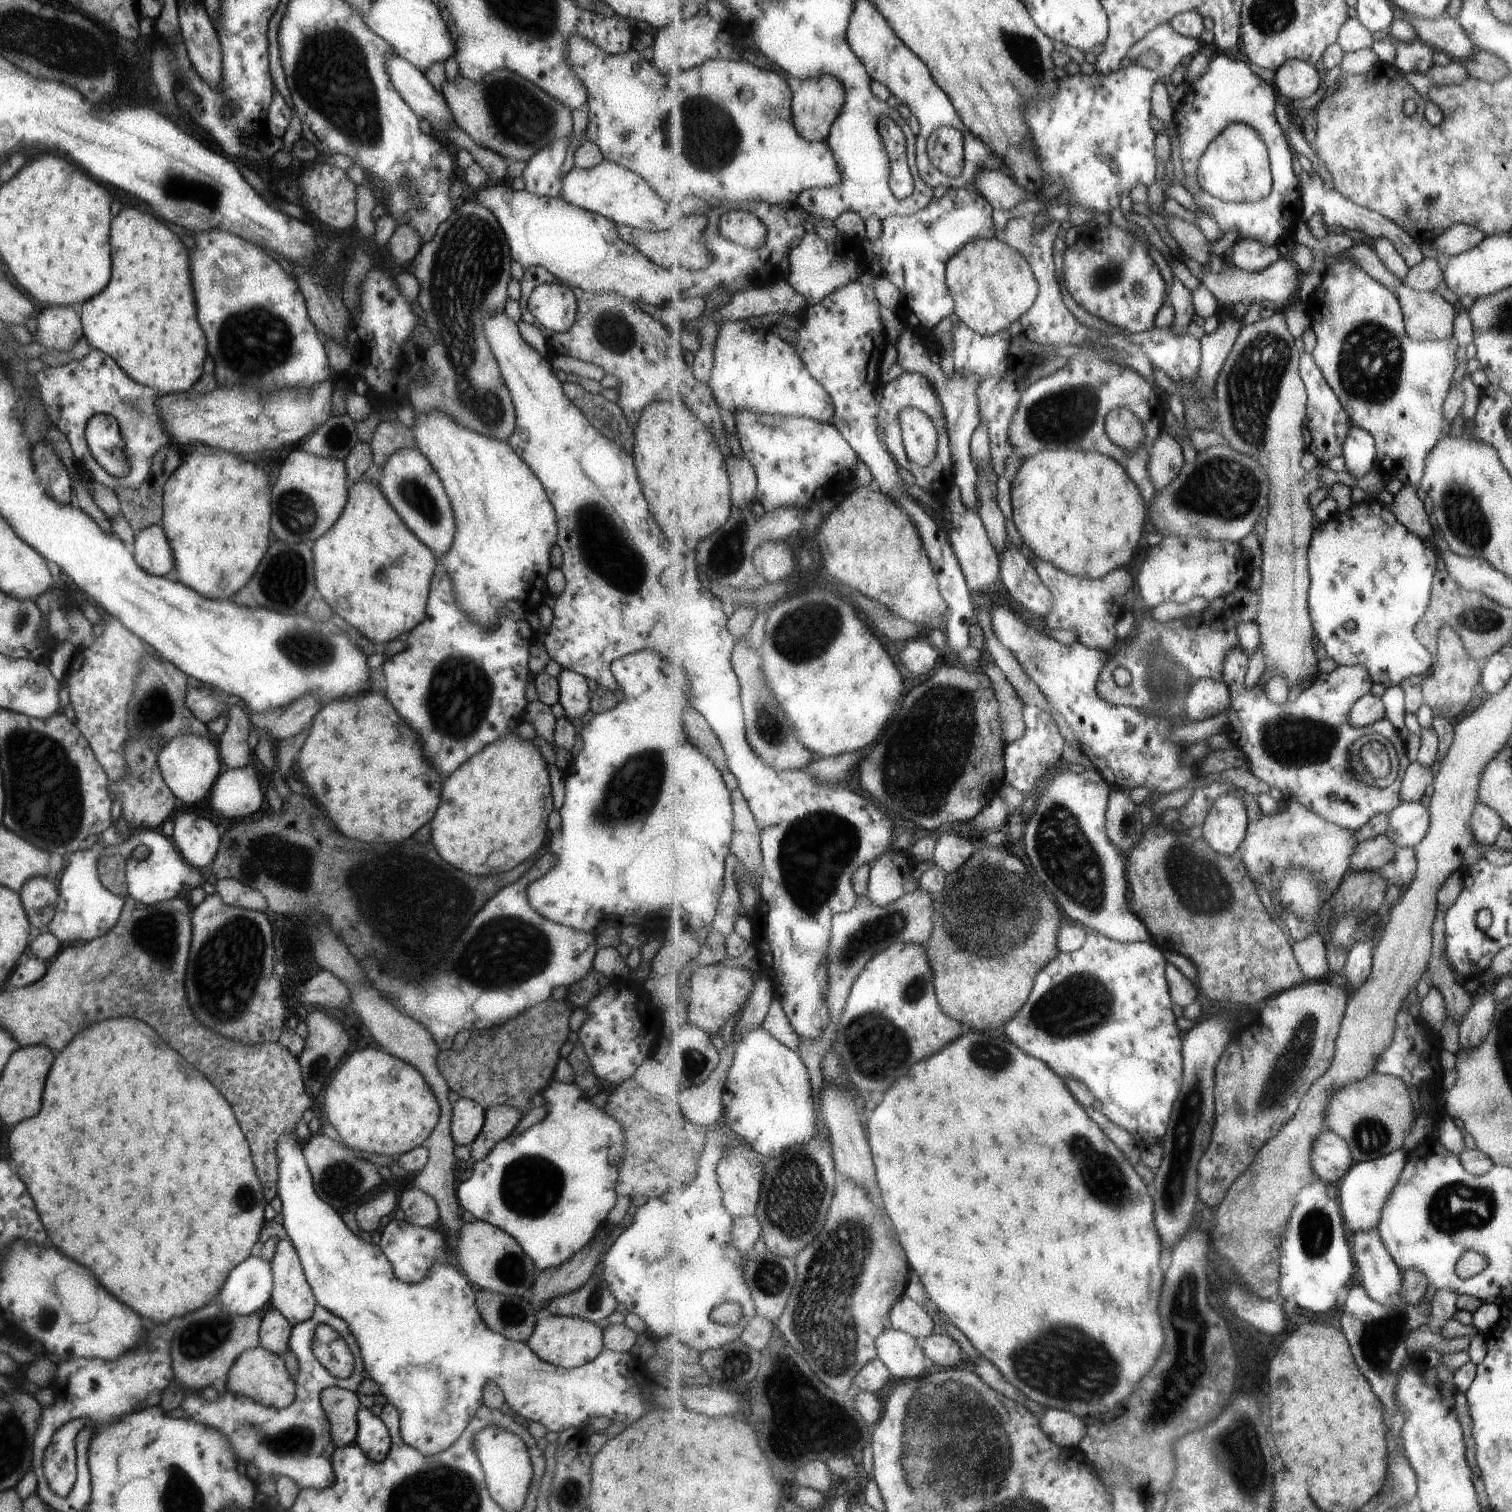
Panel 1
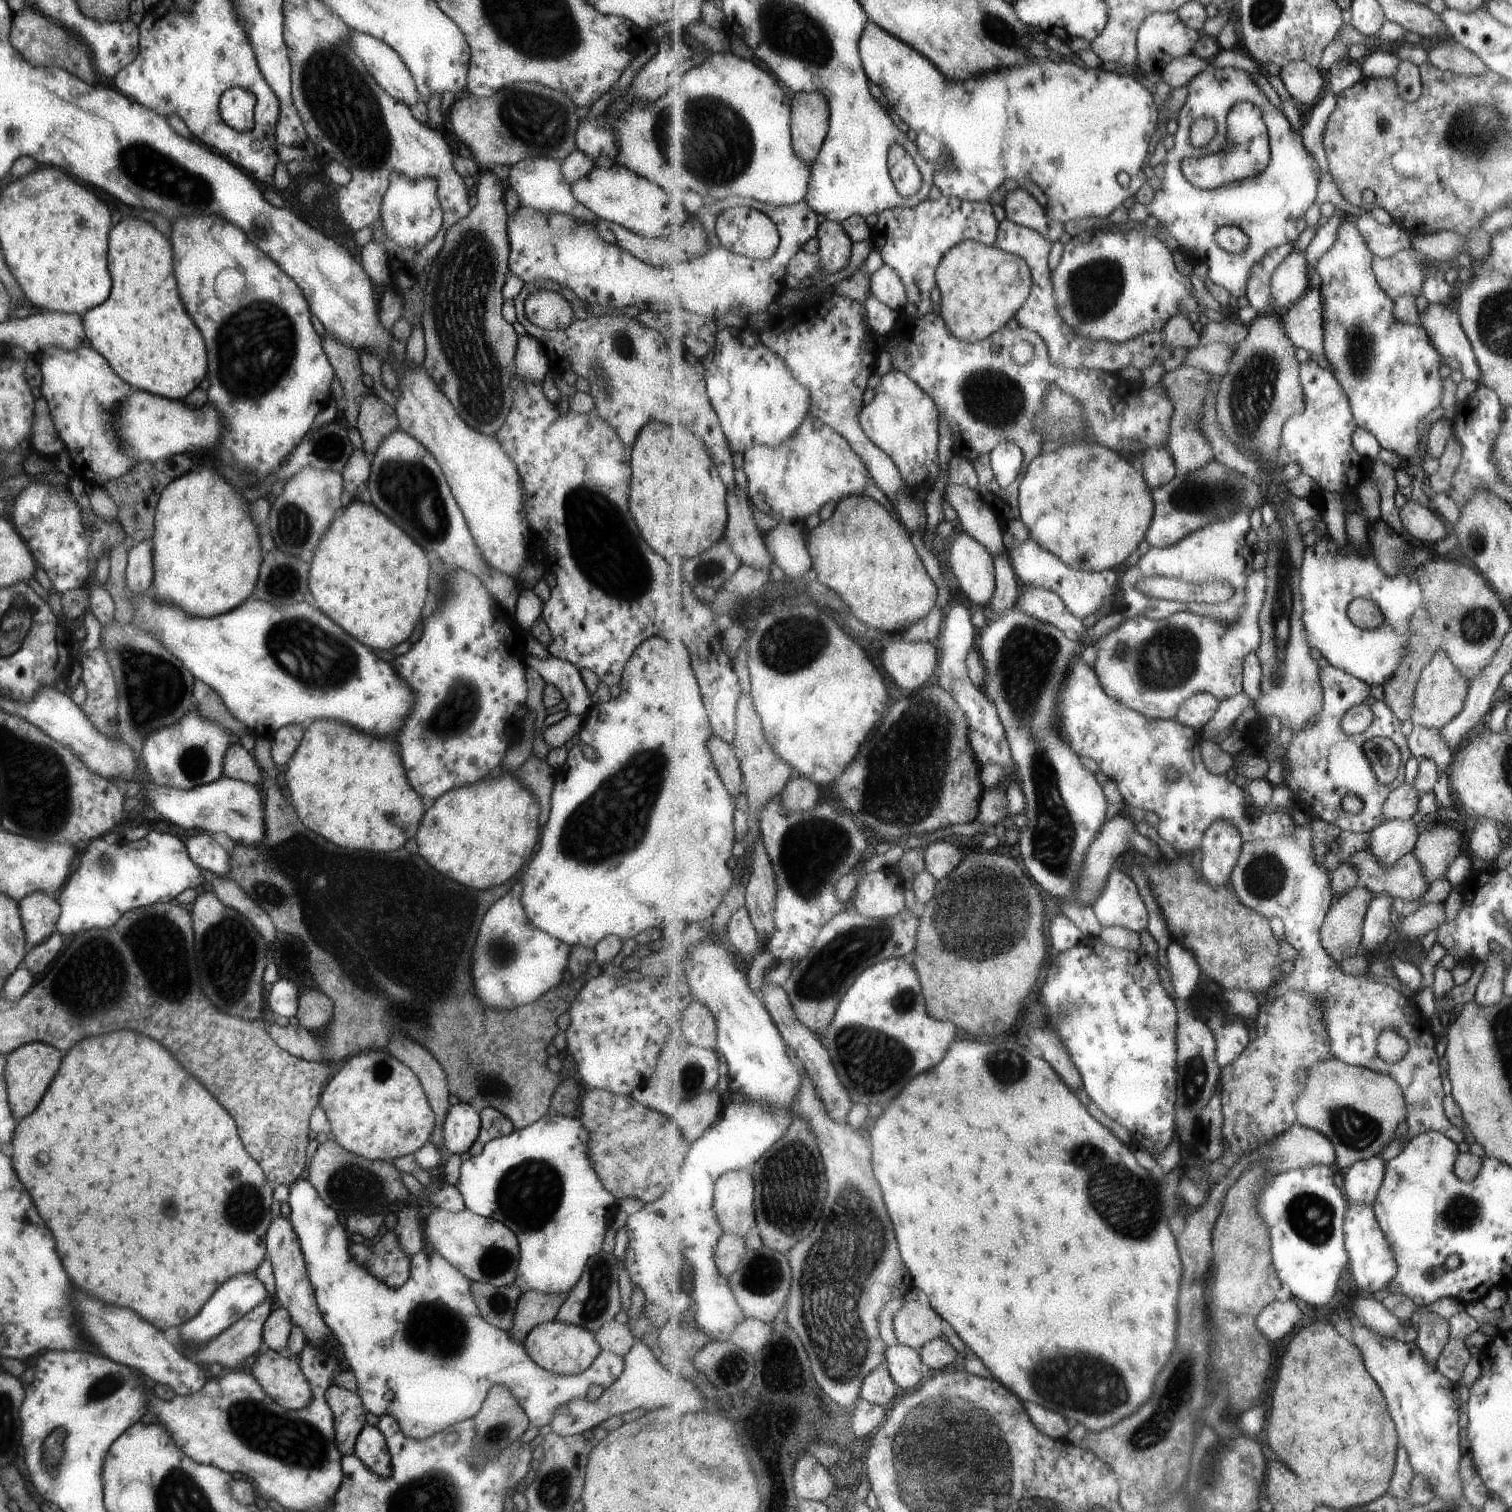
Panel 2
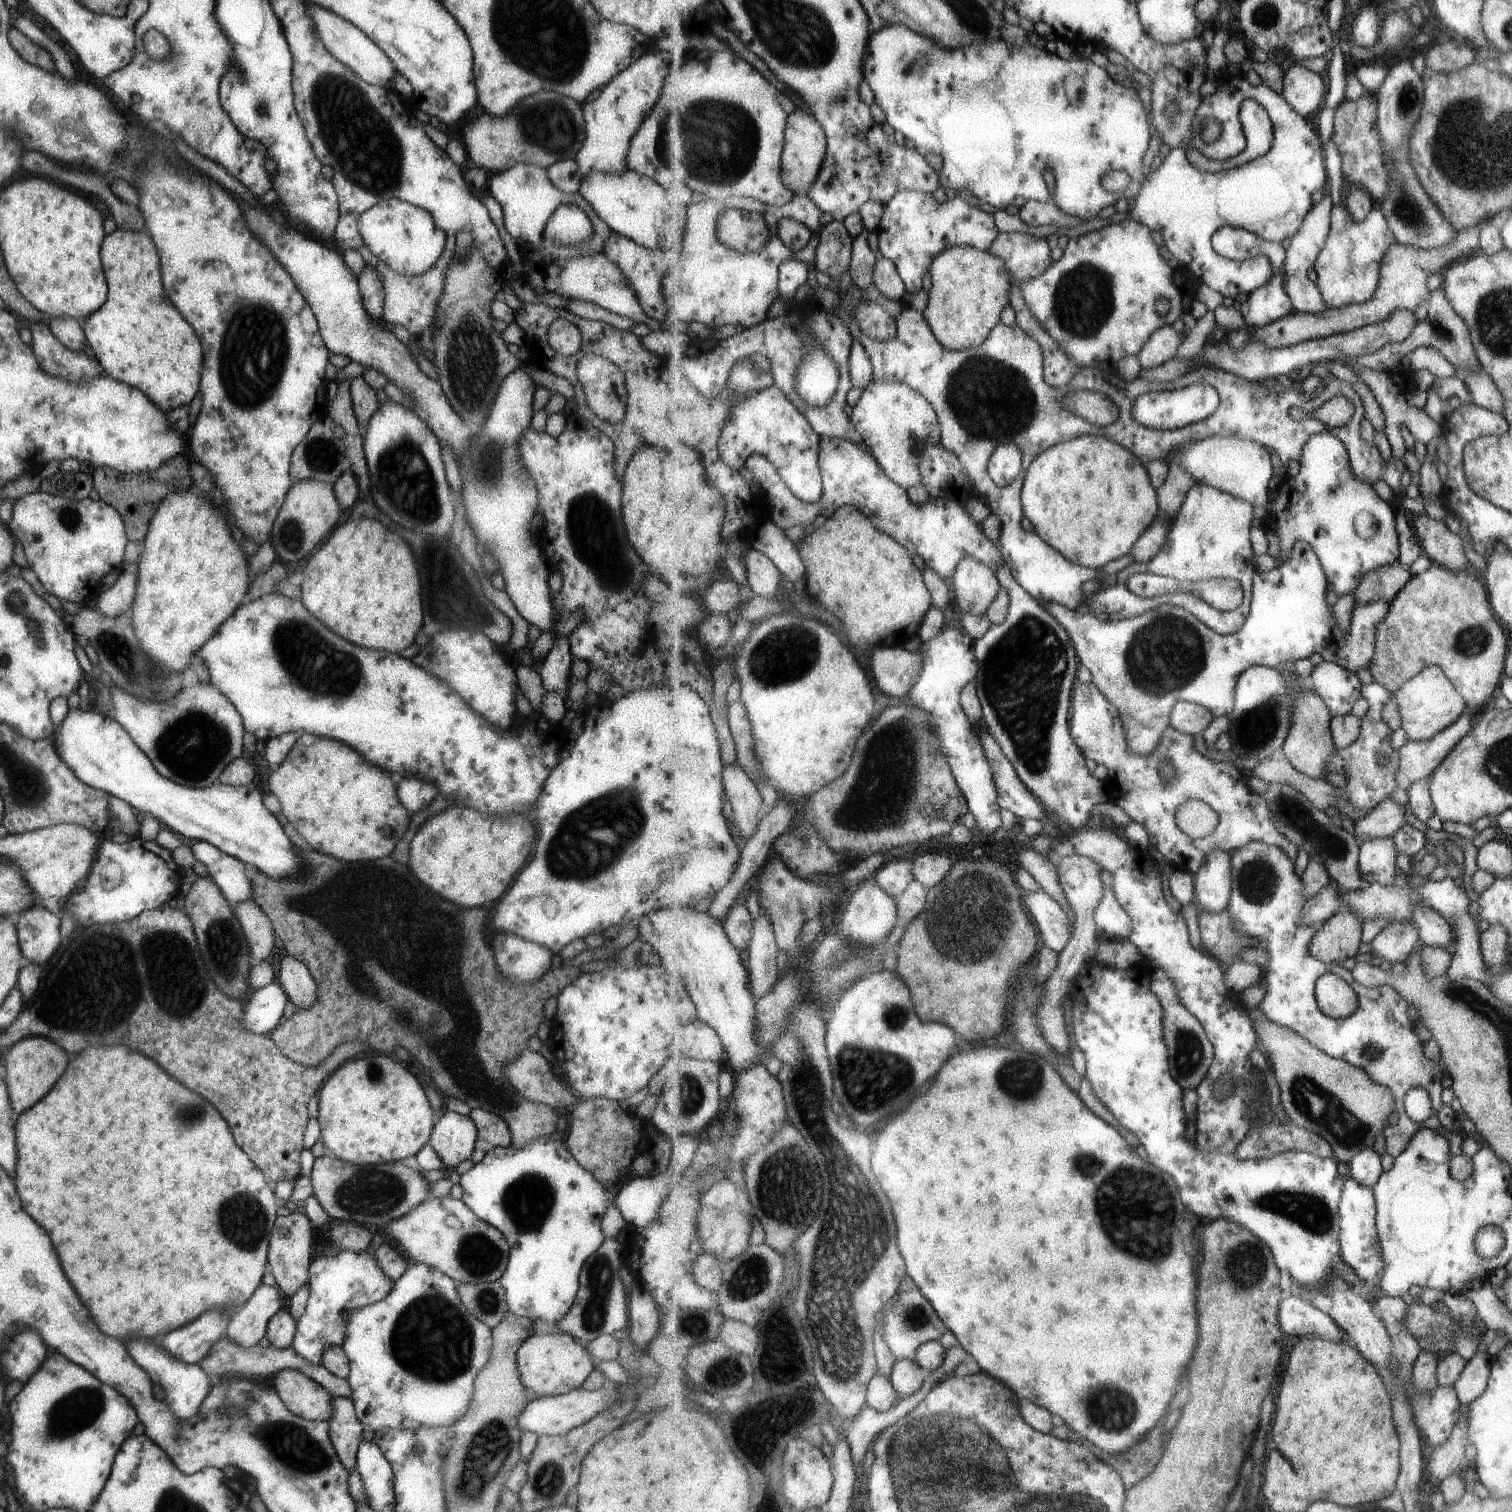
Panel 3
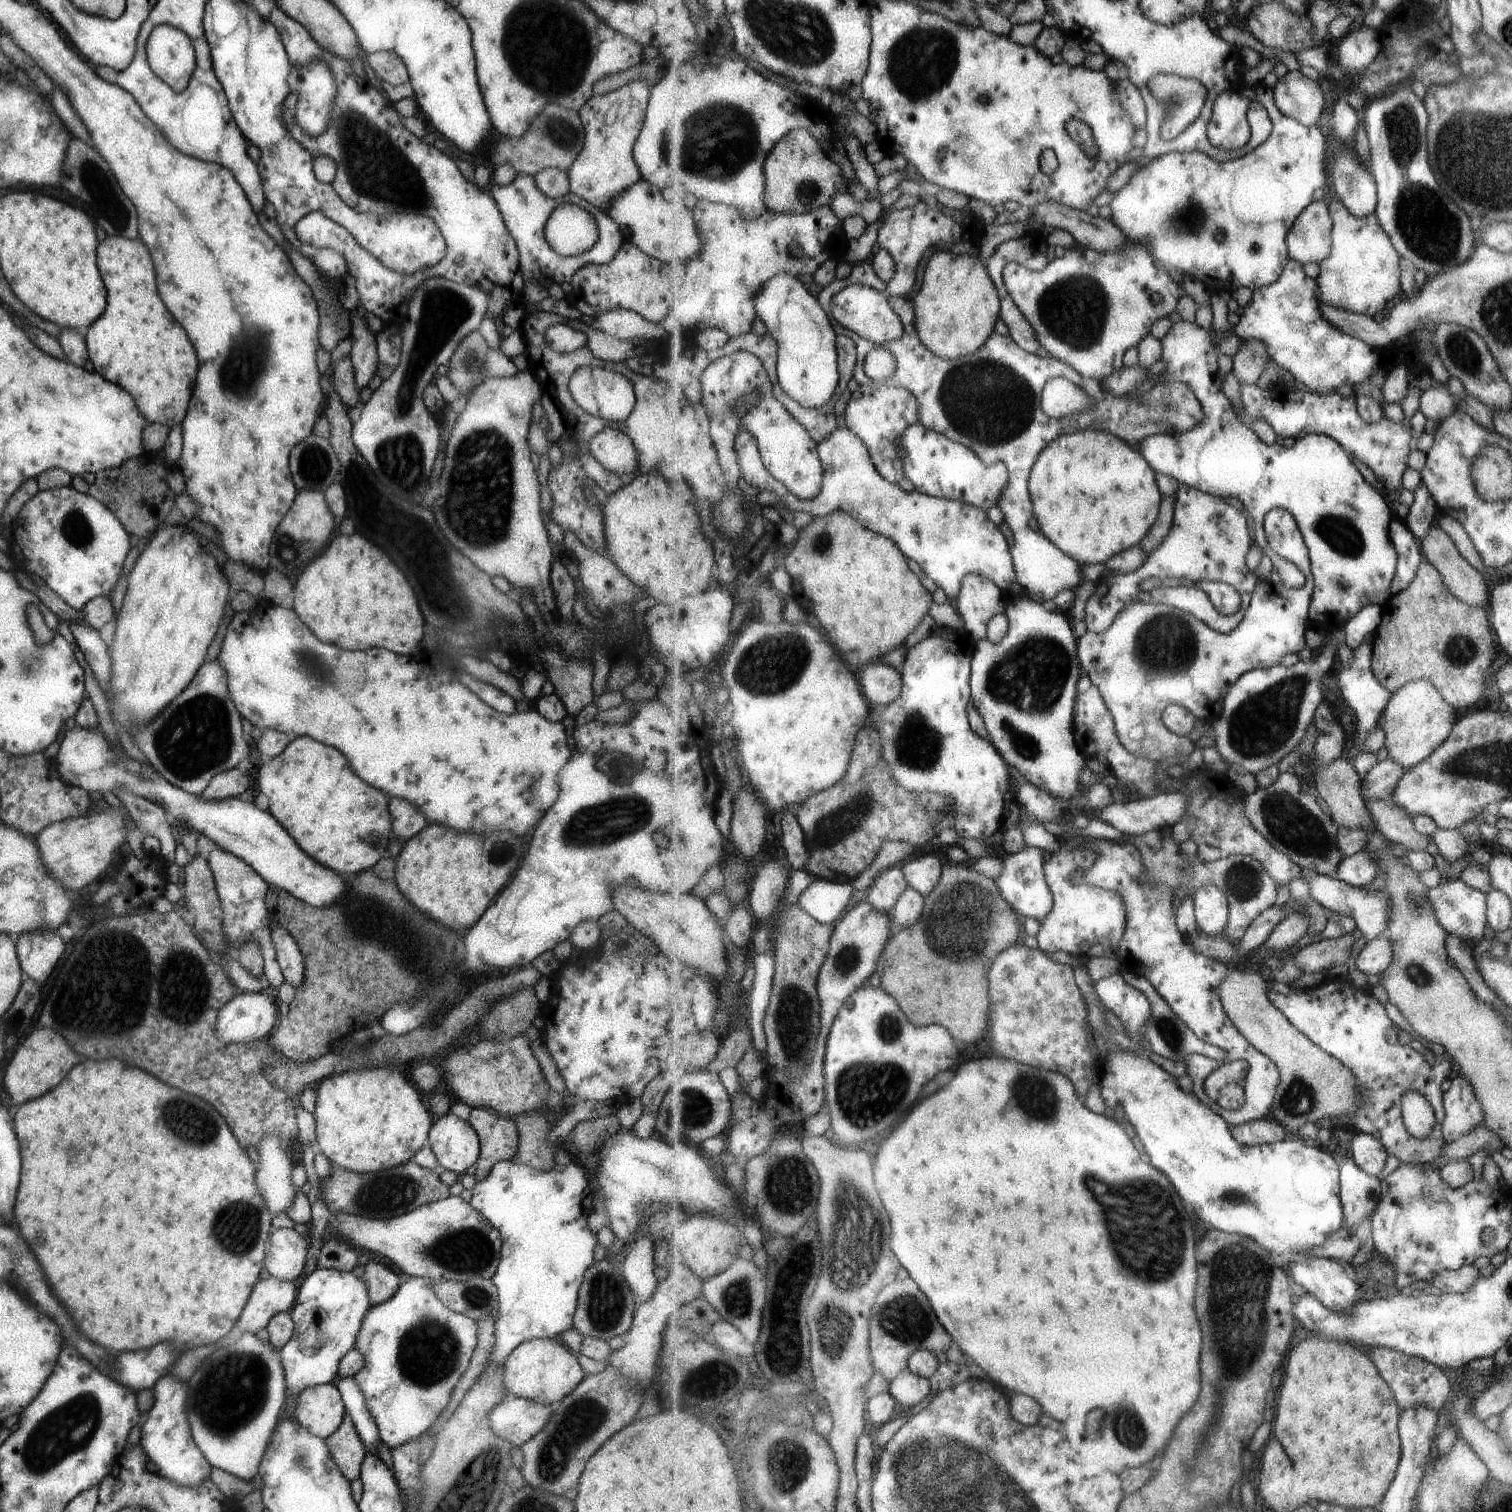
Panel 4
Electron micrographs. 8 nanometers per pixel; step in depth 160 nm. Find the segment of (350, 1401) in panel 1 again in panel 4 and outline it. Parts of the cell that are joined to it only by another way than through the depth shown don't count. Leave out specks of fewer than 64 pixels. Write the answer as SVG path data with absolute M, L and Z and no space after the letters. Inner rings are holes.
M347 1414L342 1418L339 1426L324 1438L324 1443L339 1472L349 1482L357 1479L360 1473L360 1462L366 1452Z

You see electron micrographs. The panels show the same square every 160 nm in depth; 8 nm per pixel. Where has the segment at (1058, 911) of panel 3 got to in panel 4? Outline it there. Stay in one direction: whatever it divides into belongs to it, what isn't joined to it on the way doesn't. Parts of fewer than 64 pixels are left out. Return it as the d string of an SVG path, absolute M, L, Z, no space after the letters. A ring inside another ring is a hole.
M1026 846L1017 854L1007 855L1003 862L1003 872L996 879L1001 896L1004 896L1013 910L1023 918L1034 918L1041 924L1054 907L1054 896L1049 888L1043 864L1043 852L1041 849Z

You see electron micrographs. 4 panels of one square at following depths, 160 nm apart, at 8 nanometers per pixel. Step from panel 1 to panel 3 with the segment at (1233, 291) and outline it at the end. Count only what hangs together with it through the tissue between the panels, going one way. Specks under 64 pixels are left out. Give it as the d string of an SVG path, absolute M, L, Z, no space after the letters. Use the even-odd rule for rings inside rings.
M1330 194L1323 196L1312 210L1308 212L1300 231L1293 238L1290 238L1289 244L1287 244L1287 256L1285 256L1283 268L1285 273L1285 290L1287 291L1287 297L1292 300L1295 312L1318 313L1323 309L1327 309L1318 284L1309 280L1307 272L1314 268L1315 261L1327 242L1332 227L1333 207L1332 196Z

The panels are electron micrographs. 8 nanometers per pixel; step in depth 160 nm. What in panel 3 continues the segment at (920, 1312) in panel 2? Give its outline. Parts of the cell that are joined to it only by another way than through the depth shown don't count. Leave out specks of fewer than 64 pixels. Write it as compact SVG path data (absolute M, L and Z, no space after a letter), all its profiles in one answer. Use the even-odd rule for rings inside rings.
M915 1287L908 1292L899 1292L895 1305L887 1307L885 1304L886 1322L884 1323L884 1337L889 1345L890 1351L898 1360L916 1360L917 1351L929 1341L937 1341L948 1330L948 1326L937 1314L936 1308L929 1302L929 1299Z

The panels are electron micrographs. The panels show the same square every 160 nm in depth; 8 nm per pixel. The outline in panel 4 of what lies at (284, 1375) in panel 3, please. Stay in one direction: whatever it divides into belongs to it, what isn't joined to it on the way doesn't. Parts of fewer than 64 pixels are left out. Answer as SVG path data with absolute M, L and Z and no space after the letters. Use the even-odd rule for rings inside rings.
M329 1382L305 1387L297 1395L293 1419L309 1434L324 1440L339 1426L344 1410L337 1387Z

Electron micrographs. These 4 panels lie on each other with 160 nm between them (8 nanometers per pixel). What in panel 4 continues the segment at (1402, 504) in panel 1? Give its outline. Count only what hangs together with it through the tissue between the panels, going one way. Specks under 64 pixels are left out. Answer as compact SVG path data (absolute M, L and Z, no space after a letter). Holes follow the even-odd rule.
M1433 525L1420 537L1425 558L1441 573L1449 590L1472 607L1485 606L1487 590L1483 578L1463 560L1453 538Z

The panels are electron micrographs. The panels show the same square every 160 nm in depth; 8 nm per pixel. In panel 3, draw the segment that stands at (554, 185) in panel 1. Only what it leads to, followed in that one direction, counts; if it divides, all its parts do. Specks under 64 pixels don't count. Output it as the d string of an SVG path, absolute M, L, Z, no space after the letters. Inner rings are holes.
M516 164L507 169L488 174L486 184L489 194L502 210L502 221L505 230L511 235L523 255L529 250L539 250L539 252L557 259L587 256L601 252L603 241L610 235L610 228L600 219L600 216L597 216L597 213L585 202L585 199L578 192L569 194L557 190L557 187L553 186L548 179L544 168L532 164ZM561 202L577 202L578 207L588 216L592 224L593 234L589 240L564 245L542 235L547 219Z

